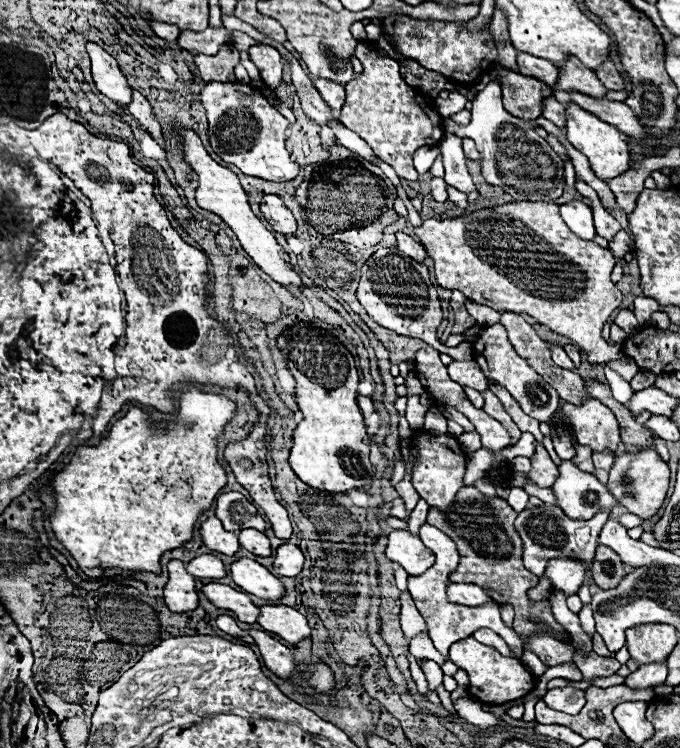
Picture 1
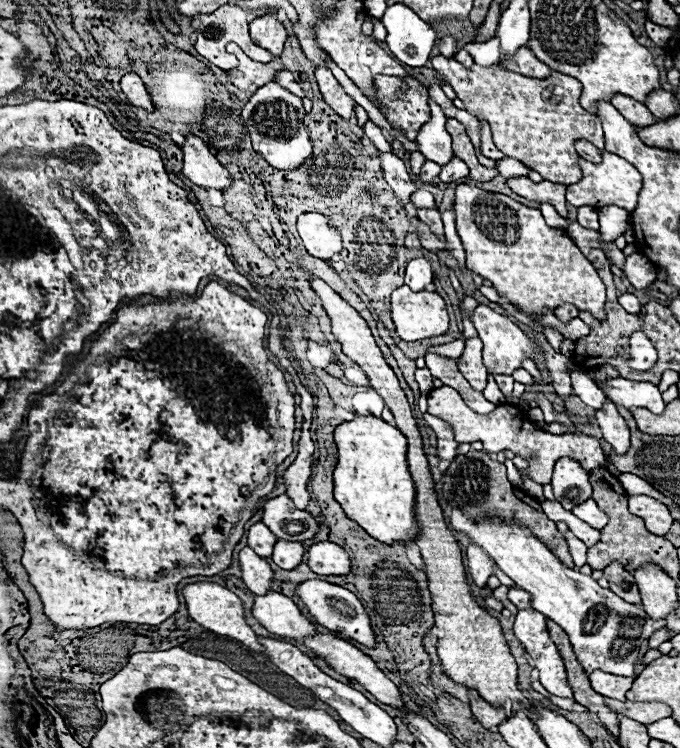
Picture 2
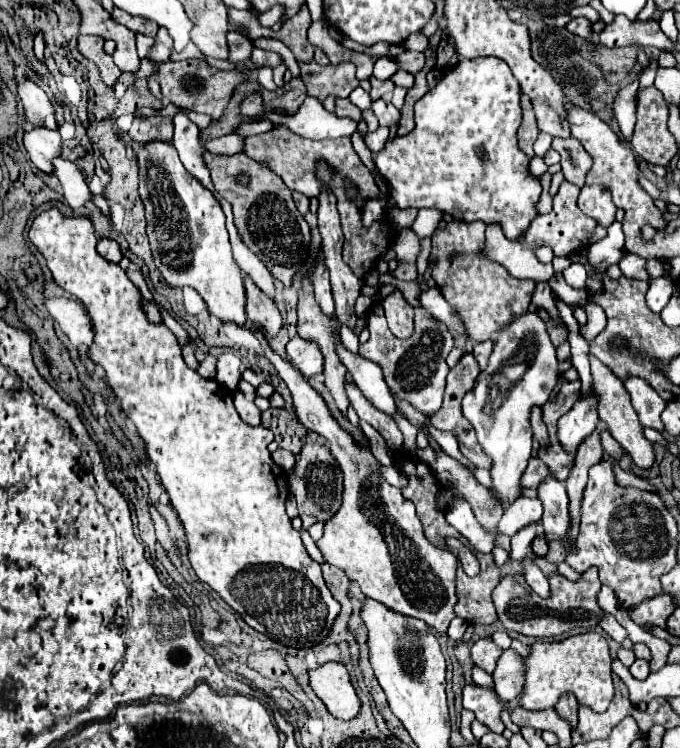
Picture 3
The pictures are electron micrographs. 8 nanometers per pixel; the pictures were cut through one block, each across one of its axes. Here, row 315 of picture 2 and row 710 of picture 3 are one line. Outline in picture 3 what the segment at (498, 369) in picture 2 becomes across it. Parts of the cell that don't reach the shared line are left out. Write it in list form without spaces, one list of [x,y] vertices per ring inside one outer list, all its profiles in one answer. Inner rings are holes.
[[[466,684],[462,692],[462,706],[472,710],[476,714],[476,720],[484,722],[492,732],[504,732],[504,724],[498,718],[500,710],[504,708],[504,702],[496,696],[494,690],[486,690],[476,684]]]

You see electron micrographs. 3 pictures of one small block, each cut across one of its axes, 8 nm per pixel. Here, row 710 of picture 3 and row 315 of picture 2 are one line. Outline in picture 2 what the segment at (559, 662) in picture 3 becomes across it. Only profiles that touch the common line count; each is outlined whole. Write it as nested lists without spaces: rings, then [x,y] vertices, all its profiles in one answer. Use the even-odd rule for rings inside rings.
[[[472,184],[456,188],[456,228],[466,250],[466,268],[490,280],[498,294],[504,294],[521,311],[540,315],[558,304],[570,302],[594,316],[604,316],[606,288],[592,262],[568,238],[566,230],[544,224],[540,210],[480,190]]]

